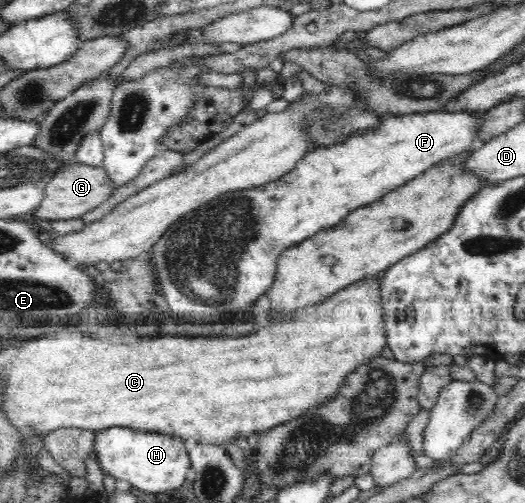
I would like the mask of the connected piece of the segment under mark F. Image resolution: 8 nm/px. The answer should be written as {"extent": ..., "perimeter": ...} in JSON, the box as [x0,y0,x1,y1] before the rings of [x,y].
{"extent":[152,111,483,324],"perimeter":[[[435,111],[430,113],[418,114],[390,114],[390,120],[386,120],[386,124],[382,125],[382,132],[374,131],[374,136],[354,136],[354,140],[350,140],[350,144],[340,143],[338,148],[326,147],[326,152],[314,152],[309,150],[301,160],[296,164],[293,170],[290,170],[285,176],[279,180],[273,180],[262,187],[246,188],[244,191],[232,191],[226,195],[218,196],[218,200],[214,199],[214,204],[206,203],[206,208],[198,210],[198,212],[190,212],[190,216],[182,216],[177,220],[160,240],[152,246],[152,261],[160,273],[161,293],[163,302],[168,302],[168,306],[172,306],[172,312],[176,312],[182,322],[190,320],[192,316],[196,316],[196,322],[186,322],[186,324],[216,324],[216,322],[230,322],[234,320],[236,312],[248,310],[248,306],[252,306],[254,300],[258,300],[264,292],[268,291],[272,286],[273,280],[277,272],[278,257],[290,247],[301,243],[303,240],[309,239],[317,232],[324,231],[327,228],[336,226],[341,220],[350,214],[350,211],[372,204],[387,192],[402,186],[405,182],[413,180],[416,176],[420,176],[430,170],[442,160],[448,160],[466,150],[473,150],[477,145],[481,144],[478,138],[479,120],[483,114],[456,114],[445,111]]]}

